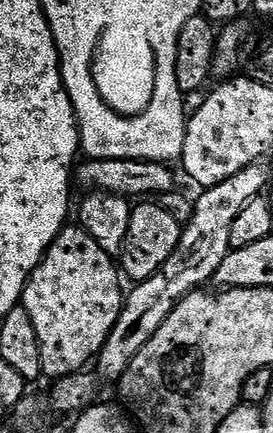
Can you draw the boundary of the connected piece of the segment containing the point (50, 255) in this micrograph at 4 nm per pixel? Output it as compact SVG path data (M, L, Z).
M68 224L50 244L47 254L28 277L22 295L22 305L34 320L34 332L38 332L38 344L42 352L42 374L46 379L64 378L85 369L88 361L95 359L106 343L126 301L125 291L120 291L121 271L114 263L113 255L102 252L98 244L79 225Z

